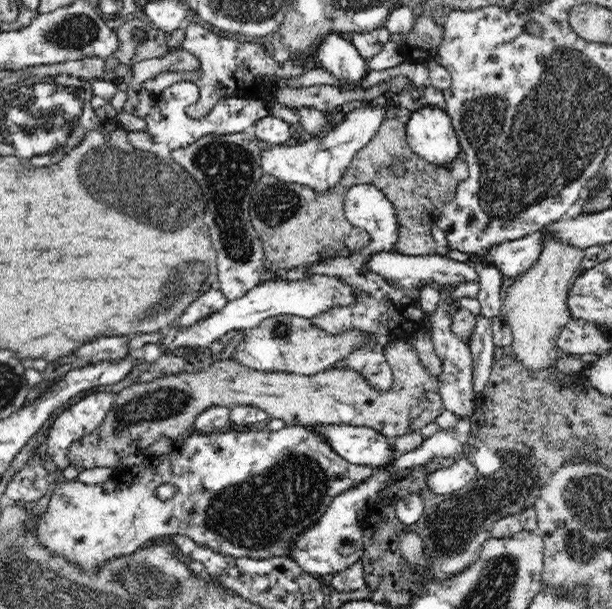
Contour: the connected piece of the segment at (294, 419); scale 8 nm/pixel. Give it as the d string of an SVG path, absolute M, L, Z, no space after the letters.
M392 340L384 350L385 358L393 373L393 382L388 391L376 390L364 376L350 368L330 368L326 371L301 376L286 372L261 372L250 369L235 359L214 360L198 373L182 372L180 375L154 379L150 383L136 383L128 389L122 389L114 396L112 407L102 424L75 442L68 451L69 462L78 469L94 469L94 467L111 468L113 471L122 470L120 459L144 452L144 449L156 443L161 438L176 440L178 435L193 427L196 417L205 409L216 406L232 407L237 405L254 406L264 410L270 418L282 419L292 426L322 426L322 425L352 425L366 427L379 431L387 439L396 439L422 430L434 422L442 411L443 403L438 389L440 380L424 367L416 348L410 341Z

